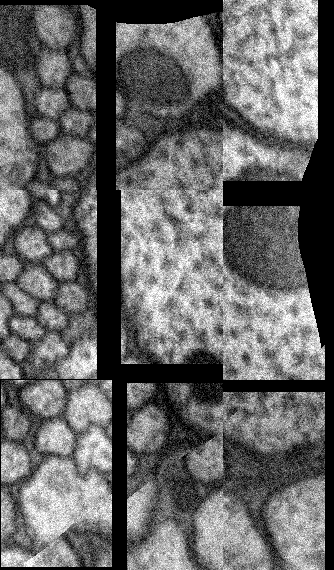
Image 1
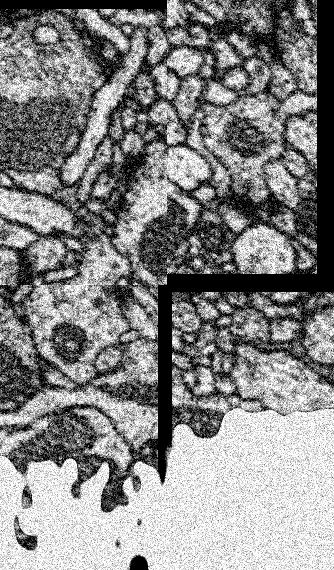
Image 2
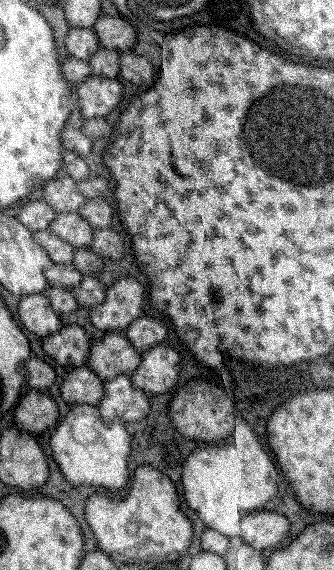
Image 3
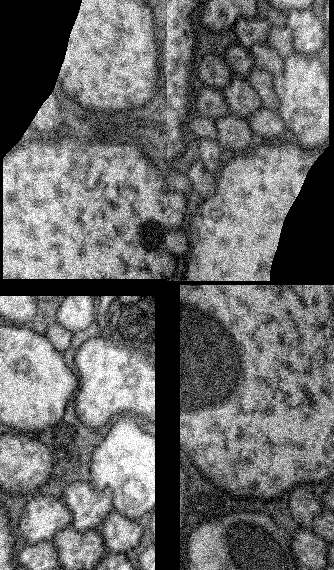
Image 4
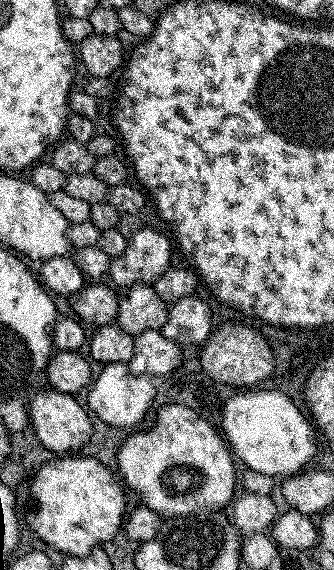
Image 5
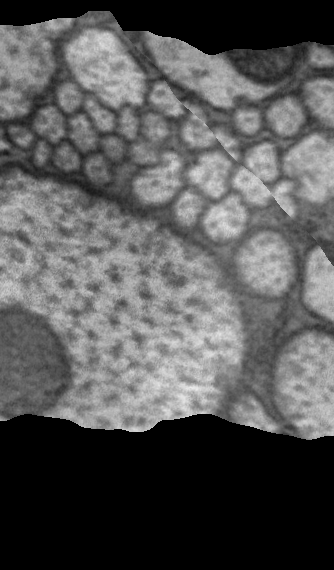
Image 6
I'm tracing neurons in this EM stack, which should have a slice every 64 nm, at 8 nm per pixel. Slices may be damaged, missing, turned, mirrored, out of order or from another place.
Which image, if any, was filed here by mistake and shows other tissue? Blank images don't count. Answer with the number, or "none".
2

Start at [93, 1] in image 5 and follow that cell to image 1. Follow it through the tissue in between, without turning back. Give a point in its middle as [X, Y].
[50, 104]

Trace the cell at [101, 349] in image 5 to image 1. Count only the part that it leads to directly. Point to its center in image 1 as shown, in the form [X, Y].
[53, 439]

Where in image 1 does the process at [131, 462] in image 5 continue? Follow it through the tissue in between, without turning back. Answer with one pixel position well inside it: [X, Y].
[162, 569]

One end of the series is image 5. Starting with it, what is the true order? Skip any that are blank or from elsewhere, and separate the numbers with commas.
5, 6, 3, 4, 1

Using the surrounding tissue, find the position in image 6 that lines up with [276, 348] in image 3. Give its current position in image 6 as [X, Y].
[233, 338]

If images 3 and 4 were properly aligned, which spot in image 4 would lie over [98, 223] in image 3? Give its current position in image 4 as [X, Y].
[213, 94]

